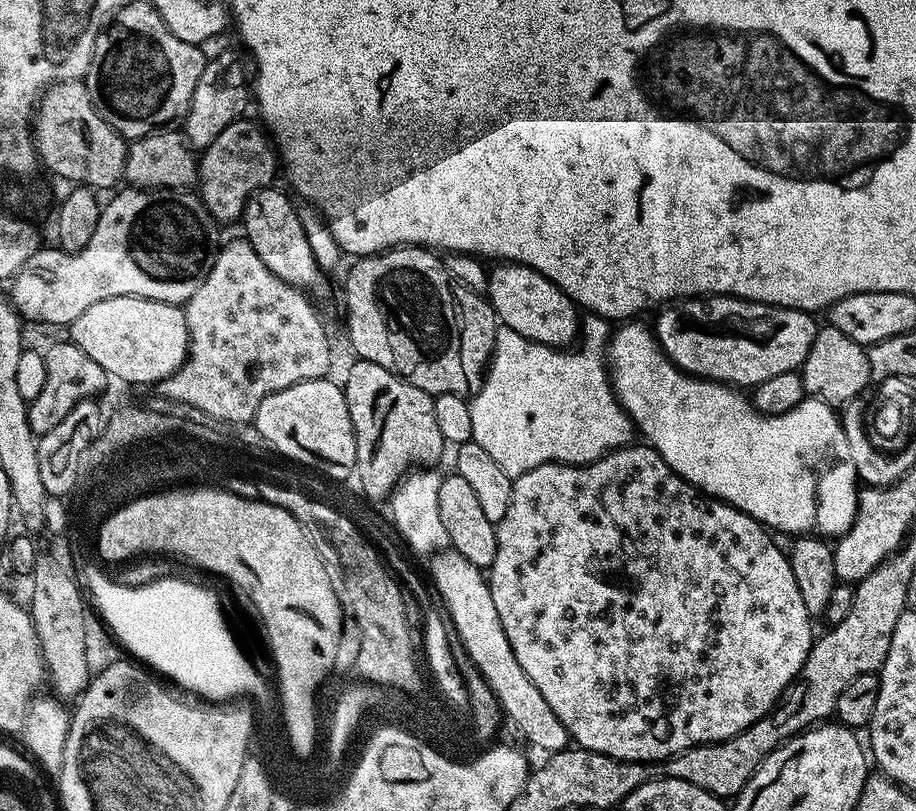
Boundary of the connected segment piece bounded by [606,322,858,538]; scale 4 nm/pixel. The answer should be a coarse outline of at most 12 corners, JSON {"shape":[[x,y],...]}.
{"shape":[[621,323],[617,402],[668,466],[777,533],[839,538],[833,405],[763,416]]}

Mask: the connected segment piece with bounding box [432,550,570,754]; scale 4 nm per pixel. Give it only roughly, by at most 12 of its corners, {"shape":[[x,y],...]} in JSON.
{"shape":[[451,550],[432,580],[507,723],[543,754],[566,726],[526,678],[485,573]]}

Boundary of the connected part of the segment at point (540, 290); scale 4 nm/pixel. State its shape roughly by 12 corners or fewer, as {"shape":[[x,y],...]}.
{"shape":[[497,263],[486,299],[503,327],[567,349],[577,304],[525,264]]}

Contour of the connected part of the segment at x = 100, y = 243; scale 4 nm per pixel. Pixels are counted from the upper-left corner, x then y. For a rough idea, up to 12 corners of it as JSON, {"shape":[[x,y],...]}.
{"shape":[[128,186],[86,247],[41,247],[11,281],[25,321],[94,302],[183,306],[221,225],[192,190]]}

